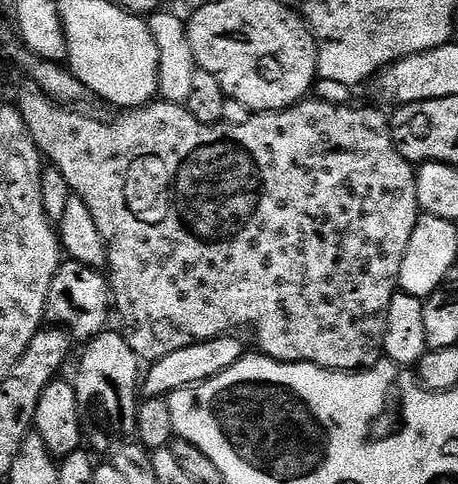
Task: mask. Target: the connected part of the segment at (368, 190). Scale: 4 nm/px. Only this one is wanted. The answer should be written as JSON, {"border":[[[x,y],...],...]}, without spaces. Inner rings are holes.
{"border":[[[26,86],[19,94],[16,107],[34,139],[34,145],[53,167],[58,168],[71,193],[82,199],[91,211],[92,220],[105,244],[112,304],[117,319],[118,316],[122,319],[120,331],[139,361],[153,362],[164,358],[164,354],[184,350],[184,346],[192,346],[198,340],[215,340],[217,336],[237,333],[244,318],[248,318],[245,326],[254,330],[257,349],[276,361],[315,364],[333,372],[352,372],[370,368],[383,359],[388,302],[392,302],[398,288],[400,266],[404,262],[404,254],[408,254],[408,242],[412,242],[412,230],[416,230],[420,215],[416,202],[416,168],[396,150],[387,113],[377,112],[374,108],[345,108],[342,104],[314,99],[301,100],[282,112],[259,112],[243,124],[201,124],[181,104],[151,102],[123,111],[115,120],[97,120],[94,116],[85,116],[82,113],[85,111],[54,103],[33,86]],[[276,302],[282,302],[288,318],[286,328],[270,328],[266,320],[253,322],[250,319],[264,315],[270,320],[276,319]]]}

